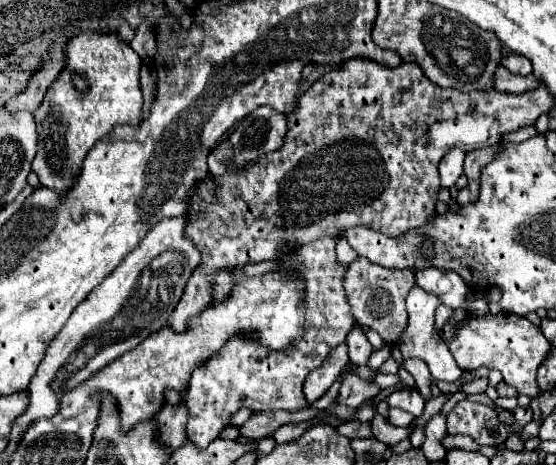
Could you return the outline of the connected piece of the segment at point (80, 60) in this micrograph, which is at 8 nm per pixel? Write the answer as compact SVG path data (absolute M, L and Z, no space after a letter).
M99 31L79 33L67 43L65 67L55 79L55 83L51 83L51 87L47 89L41 107L35 111L39 145L37 145L37 155L33 159L33 171L39 175L43 187L53 189L57 193L65 193L73 183L73 179L79 175L85 155L99 139L103 139L109 131L113 131L117 123L123 125L139 121L143 107L143 95L139 89L139 71L141 71L139 55L131 49L129 43L125 43L115 33L107 35Z

